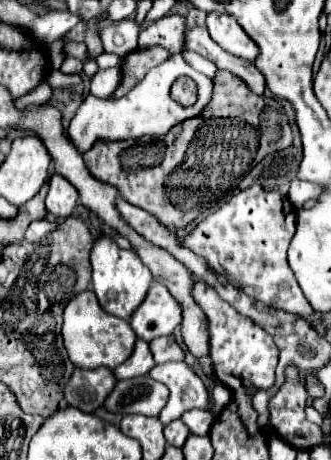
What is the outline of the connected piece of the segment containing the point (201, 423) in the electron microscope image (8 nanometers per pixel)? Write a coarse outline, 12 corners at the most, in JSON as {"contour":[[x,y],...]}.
{"contour":[[187,410],[181,420],[191,434],[207,436],[215,416],[207,410]]}

